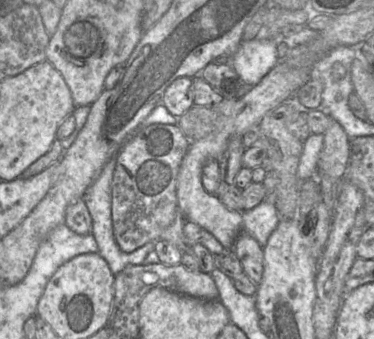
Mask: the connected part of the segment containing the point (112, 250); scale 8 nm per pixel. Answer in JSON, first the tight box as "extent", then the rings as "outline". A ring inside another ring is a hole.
{"extent":[83,154,155,275],"outline":[[[117,154],[113,155],[103,167],[97,179],[90,185],[85,192],[83,199],[92,218],[92,234],[97,242],[98,253],[103,257],[114,275],[122,271],[127,265],[143,264],[144,259],[149,252],[155,250],[155,242],[148,242],[142,247],[131,253],[123,252],[116,243],[113,233],[111,198],[112,198],[112,181],[116,167]]]}

